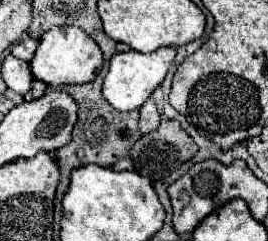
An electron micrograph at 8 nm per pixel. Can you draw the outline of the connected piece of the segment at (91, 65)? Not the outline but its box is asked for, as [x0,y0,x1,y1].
[29,27,103,87]

